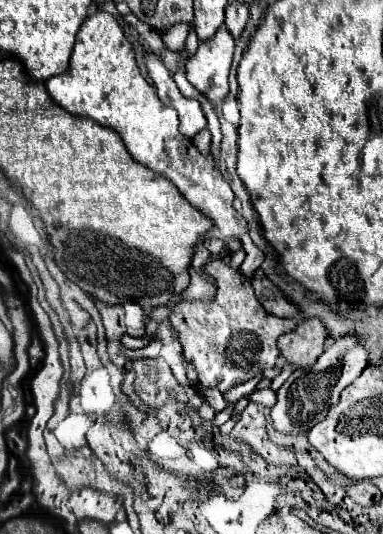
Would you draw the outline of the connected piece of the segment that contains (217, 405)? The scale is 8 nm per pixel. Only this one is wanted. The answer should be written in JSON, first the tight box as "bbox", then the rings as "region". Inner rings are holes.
{"bbox":[199,389,226,411],"region":[[[201,389],[199,392],[216,411],[221,411],[226,406],[223,394],[218,389]]]}

